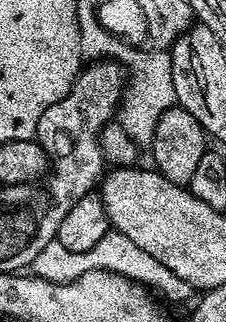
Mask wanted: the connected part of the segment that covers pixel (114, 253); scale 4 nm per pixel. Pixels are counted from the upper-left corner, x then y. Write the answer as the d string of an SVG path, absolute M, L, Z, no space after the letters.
M114 229L108 230L107 235L101 237L97 245L93 245L93 249L85 249L85 253L69 253L69 249L65 249L57 242L45 245L41 253L31 256L29 267L38 279L50 283L71 283L90 271L111 271L115 275L123 275L132 283L138 283L144 288L156 287L167 299L175 299L178 295L188 294L189 291L187 283L181 281L177 273L165 269L165 265L158 263L154 257L149 257L145 249L137 249L137 245L129 241L129 237Z

